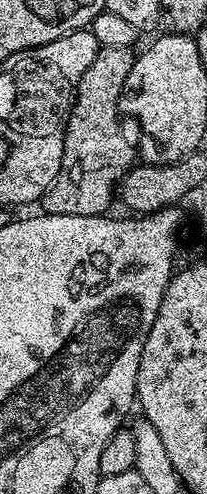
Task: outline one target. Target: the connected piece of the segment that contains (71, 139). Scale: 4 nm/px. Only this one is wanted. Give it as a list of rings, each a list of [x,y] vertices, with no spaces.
[[[130,48],[98,49],[95,60],[87,72],[77,82],[77,93],[73,96],[73,107],[69,110],[69,119],[65,122],[65,139],[63,140],[63,160],[59,168],[59,176],[51,184],[51,188],[41,198],[40,209],[47,214],[66,214],[67,216],[101,216],[112,202],[121,185],[121,179],[134,165],[139,150],[131,139],[125,135],[125,126],[121,112],[121,93],[127,80],[127,72],[131,72],[135,54]]]

